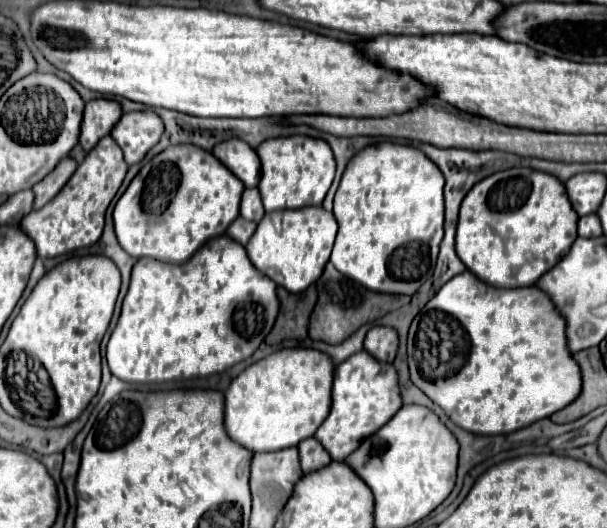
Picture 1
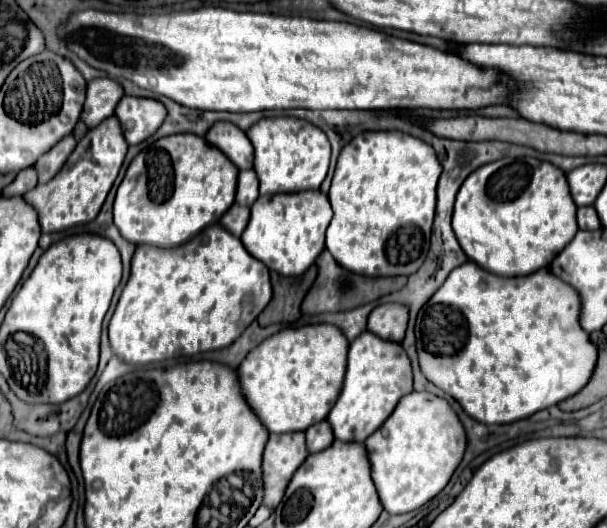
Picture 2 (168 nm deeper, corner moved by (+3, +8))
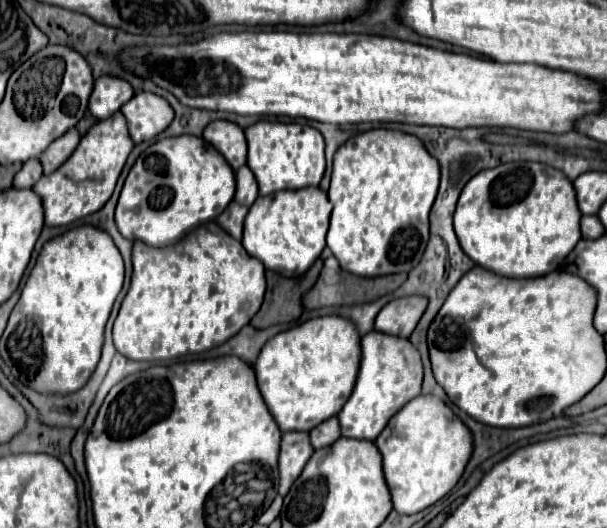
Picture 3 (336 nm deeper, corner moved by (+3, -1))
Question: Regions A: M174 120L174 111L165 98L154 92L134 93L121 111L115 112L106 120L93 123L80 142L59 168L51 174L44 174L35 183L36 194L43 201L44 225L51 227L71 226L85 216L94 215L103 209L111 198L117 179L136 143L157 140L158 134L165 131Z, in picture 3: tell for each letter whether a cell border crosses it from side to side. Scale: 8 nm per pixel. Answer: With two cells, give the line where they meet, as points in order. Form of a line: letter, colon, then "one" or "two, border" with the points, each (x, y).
A: two, border (120, 112), (126, 120), (128, 134), (135, 143)

